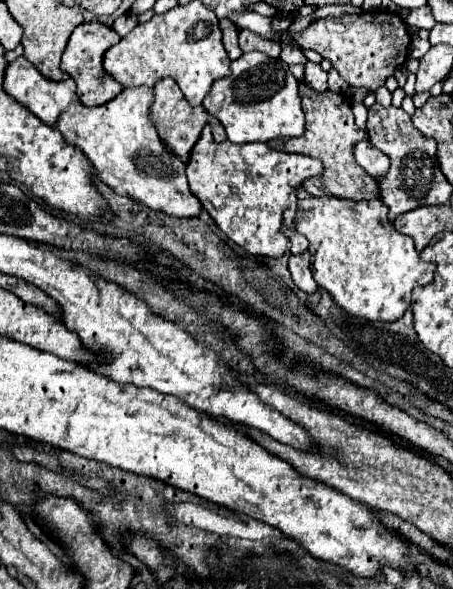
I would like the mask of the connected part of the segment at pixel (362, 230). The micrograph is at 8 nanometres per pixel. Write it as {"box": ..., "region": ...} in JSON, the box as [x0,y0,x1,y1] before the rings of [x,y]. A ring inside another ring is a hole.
{"box":[294,197,436,321],"region":[[[308,197],[298,201],[298,211],[294,219],[296,231],[310,241],[312,255],[312,275],[316,283],[326,289],[332,299],[352,317],[368,321],[396,321],[410,307],[412,289],[418,285],[428,285],[434,277],[436,265],[420,259],[414,241],[394,229],[388,219],[388,207],[380,199],[352,201],[340,197]]]}

